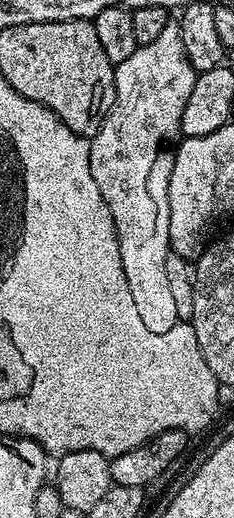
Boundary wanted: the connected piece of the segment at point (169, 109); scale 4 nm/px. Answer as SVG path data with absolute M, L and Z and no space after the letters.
M177 22L164 25L156 41L138 46L128 61L117 64L114 84L116 93L112 109L108 117L104 117L104 125L100 125L100 129L89 140L92 181L96 181L96 189L100 189L100 197L104 197L112 213L120 245L120 261L124 265L124 277L128 277L132 301L136 301L136 313L140 313L140 321L144 321L144 329L148 329L148 333L168 333L168 329L180 321L166 276L168 257L172 254L168 233L168 185L172 177L176 144L182 135L184 105L188 105L192 85L196 85L196 72L184 53L184 41L180 41Z

